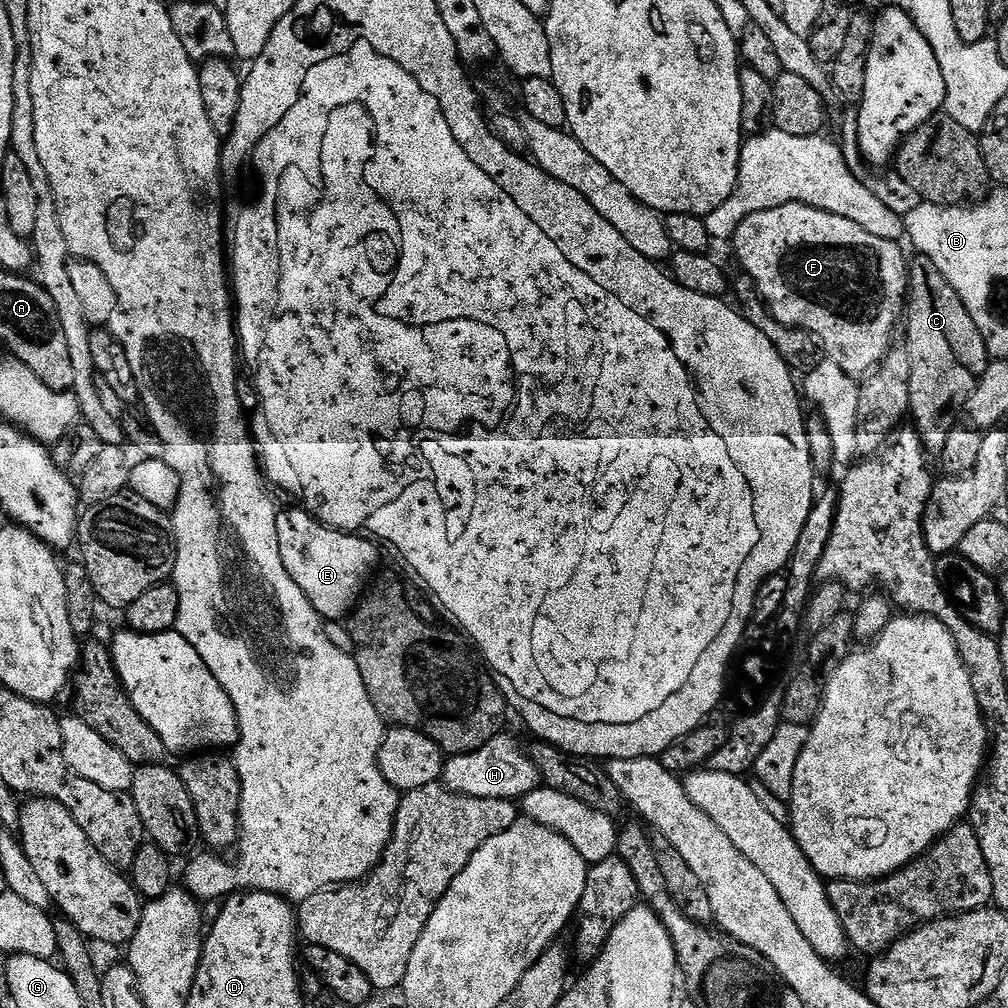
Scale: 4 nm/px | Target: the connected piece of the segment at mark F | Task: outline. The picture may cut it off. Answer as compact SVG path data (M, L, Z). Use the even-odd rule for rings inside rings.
M783 204L781 208L771 208L750 214L738 226L730 241L730 247L736 251L736 256L740 259L740 264L744 267L746 275L752 279L755 291L761 300L768 305L768 310L772 317L778 322L782 322L791 328L802 328L805 332L816 337L823 355L829 360L838 362L842 370L853 378L864 378L875 369L889 348L893 347L892 335L896 332L896 323L901 323L906 312L906 297L908 294L908 260L899 243L895 240L878 238L875 234L870 234L870 230L862 230L855 222L850 222L850 218L842 218L838 214L830 214L826 210L811 208L808 204Z

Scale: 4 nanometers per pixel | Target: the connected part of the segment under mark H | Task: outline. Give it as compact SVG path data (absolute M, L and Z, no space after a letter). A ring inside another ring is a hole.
M507 734L490 738L486 746L476 752L461 756L448 756L444 761L442 783L449 792L458 792L461 796L474 798L498 798L499 800L519 801L530 790L541 787L540 771L527 751L520 749L516 740Z

